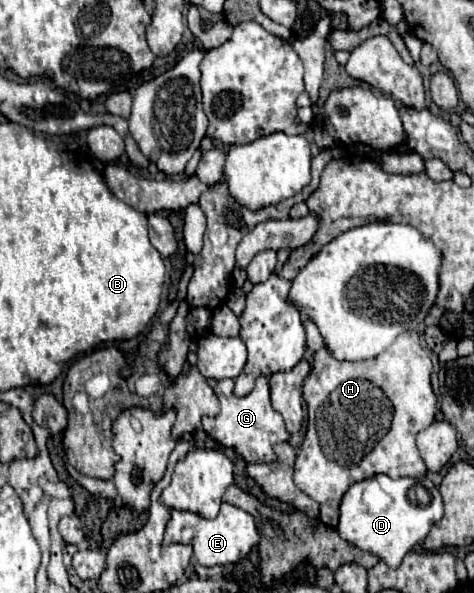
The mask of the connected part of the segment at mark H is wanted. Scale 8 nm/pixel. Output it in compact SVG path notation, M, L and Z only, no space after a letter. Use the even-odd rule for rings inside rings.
M412 330L402 332L392 342L392 346L388 346L382 354L368 360L338 362L328 354L326 348L320 348L316 352L312 372L304 380L302 389L303 400L308 404L308 432L298 452L294 482L302 492L320 502L320 520L326 526L338 526L340 502L352 484L372 478L376 474L388 474L390 478L426 476L428 470L418 454L416 436L434 422L436 414L436 396L430 386L430 372L432 362L428 354L422 350L418 334Z

